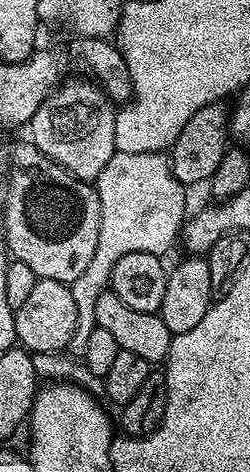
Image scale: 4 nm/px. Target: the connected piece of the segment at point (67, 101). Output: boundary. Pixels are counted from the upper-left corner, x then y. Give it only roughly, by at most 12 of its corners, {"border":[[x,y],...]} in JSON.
{"border":[[64,81],[30,141],[83,182],[117,152],[117,106],[98,82]]}

